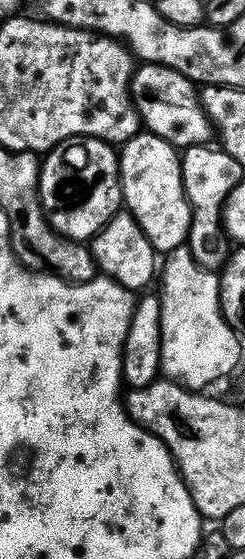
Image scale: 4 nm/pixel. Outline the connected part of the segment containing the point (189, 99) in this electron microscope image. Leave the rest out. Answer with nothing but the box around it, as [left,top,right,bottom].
[130,64,215,148]

